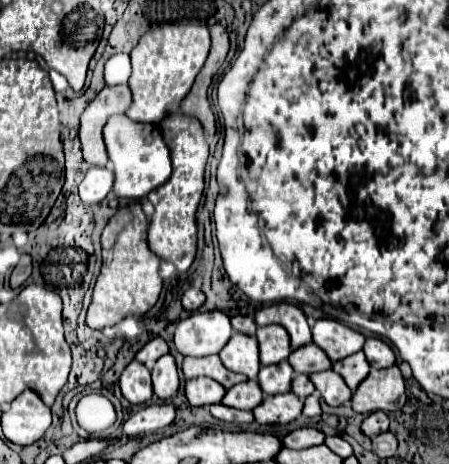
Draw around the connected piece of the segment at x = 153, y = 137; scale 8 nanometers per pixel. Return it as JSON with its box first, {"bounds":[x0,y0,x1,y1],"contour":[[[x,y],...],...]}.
{"bounds":[104,116,172,198],"contour":[[[110,116],[104,126],[104,142],[108,158],[114,164],[114,194],[120,198],[144,198],[148,192],[164,184],[172,174],[170,150],[162,140],[156,124],[134,122],[128,116]]]}

